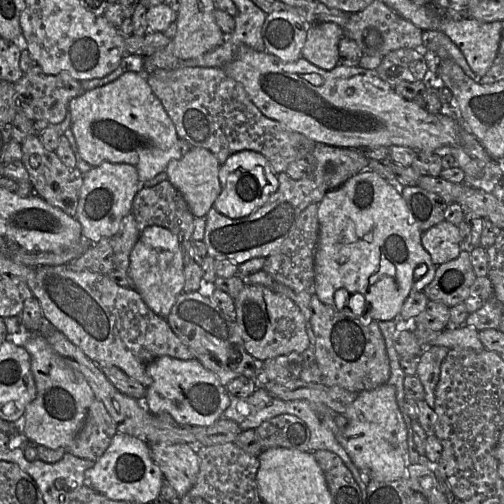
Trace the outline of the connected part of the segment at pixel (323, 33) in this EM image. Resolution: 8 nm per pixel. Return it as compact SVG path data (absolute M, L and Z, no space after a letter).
M312 23L302 57L321 69L332 70L340 64L339 42L344 36L344 28L337 23Z

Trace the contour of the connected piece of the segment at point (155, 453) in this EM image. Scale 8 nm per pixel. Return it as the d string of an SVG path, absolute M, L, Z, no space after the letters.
M158 443L150 445L150 451L164 479L173 486L180 499L194 485L199 472L196 449L183 443Z

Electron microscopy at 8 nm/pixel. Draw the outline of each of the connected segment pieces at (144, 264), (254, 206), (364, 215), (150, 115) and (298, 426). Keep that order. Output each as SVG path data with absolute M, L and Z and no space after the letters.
M153 225L145 228L131 251L128 274L134 282L134 288L139 292L148 307L155 314L165 319L177 297L184 291L184 260L177 236L164 227Z
M249 150L234 153L227 158L220 166L219 181L221 192L213 208L233 219L246 217L262 207L279 187L277 174L274 173L265 156Z
M362 171L338 188L329 190L318 203L318 221L314 294L335 311L359 320L396 320L409 294L412 291L424 291L433 280L437 265L421 243L423 232L400 189L376 172Z
M125 72L108 84L86 91L70 101L69 113L80 155L92 167L104 162L133 165L143 185L159 173L165 172L170 161L183 157L175 125L152 91L144 73Z
M283 414L264 421L257 429L262 451L270 448L286 448L310 451L310 430L296 416Z

